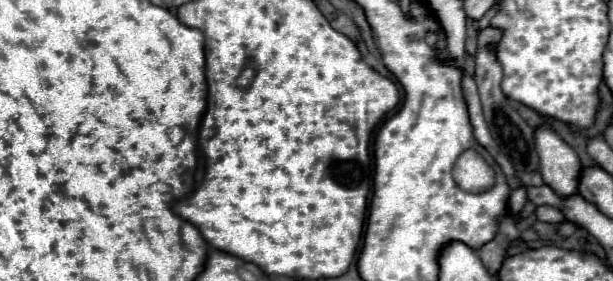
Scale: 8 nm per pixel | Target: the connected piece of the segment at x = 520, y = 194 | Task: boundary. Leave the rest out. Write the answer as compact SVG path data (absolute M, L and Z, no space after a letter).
M520 187L512 190L510 199L509 199L509 209L512 213L520 212L525 203L527 202L526 189Z

